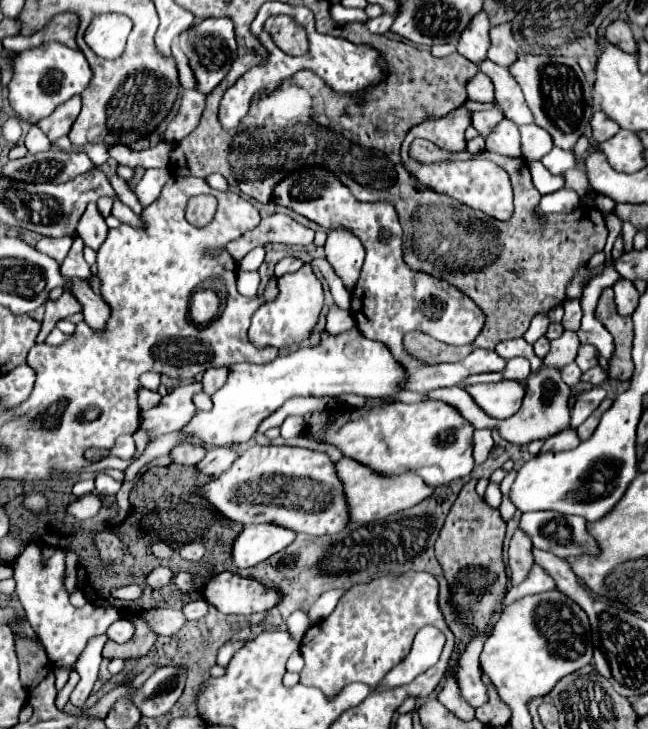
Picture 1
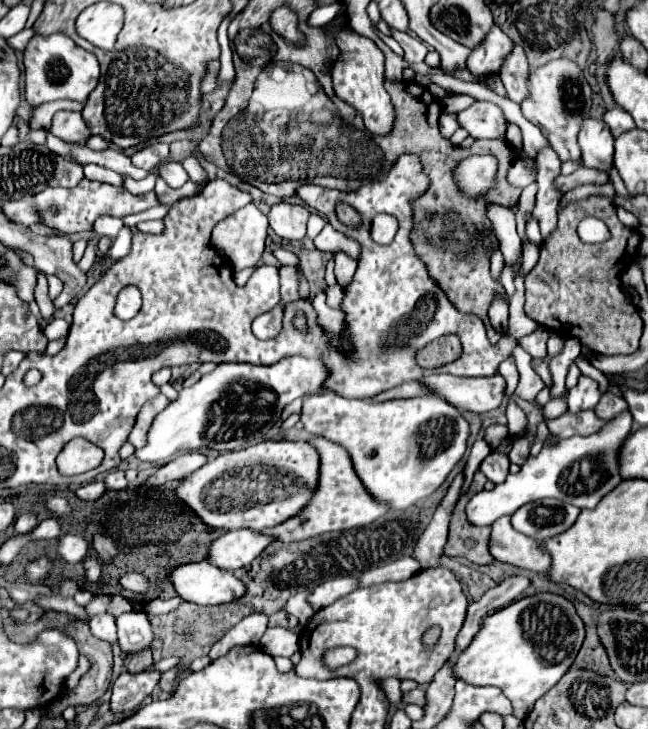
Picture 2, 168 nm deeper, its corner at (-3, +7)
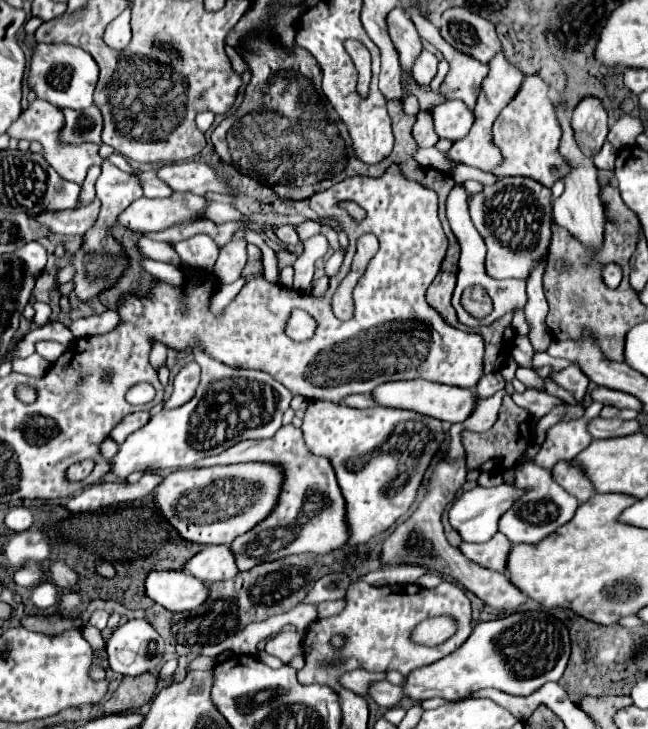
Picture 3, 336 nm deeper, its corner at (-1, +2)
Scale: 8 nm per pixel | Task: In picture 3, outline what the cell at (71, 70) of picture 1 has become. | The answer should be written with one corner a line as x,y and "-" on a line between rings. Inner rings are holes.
37,44
29,66
29,86
37,92
37,98
51,102
57,108
83,110
93,104
93,92
97,86
99,68
95,60
81,48
71,44

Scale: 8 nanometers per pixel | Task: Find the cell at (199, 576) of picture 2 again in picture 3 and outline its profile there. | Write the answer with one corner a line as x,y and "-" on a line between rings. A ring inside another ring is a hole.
167,570
151,572
147,576
145,594
169,612
183,612
203,604
207,600
209,588
187,572

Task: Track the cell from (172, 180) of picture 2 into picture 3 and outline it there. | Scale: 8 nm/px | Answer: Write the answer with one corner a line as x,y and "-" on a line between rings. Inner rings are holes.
173,192
171,198
163,198
163,200
139,198
125,212
121,212
119,222
143,234
161,232
175,224
201,218
201,214
207,210
209,204
211,202
201,196
183,194
183,192

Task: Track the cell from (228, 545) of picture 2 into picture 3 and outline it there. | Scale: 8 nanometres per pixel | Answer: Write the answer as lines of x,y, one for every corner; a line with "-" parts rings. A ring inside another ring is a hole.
221,544
221,546
205,546
183,566
183,572
197,576
205,584
213,584
237,576
239,570
231,548

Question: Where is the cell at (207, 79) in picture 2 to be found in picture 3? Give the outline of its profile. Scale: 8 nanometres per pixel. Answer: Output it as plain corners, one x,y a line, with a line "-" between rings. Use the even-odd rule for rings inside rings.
227,46
227,56
231,58
231,64
233,64
233,68
235,68
239,74
243,74
243,72
249,70
249,66
245,64
245,60
239,56
239,52
237,52
233,46

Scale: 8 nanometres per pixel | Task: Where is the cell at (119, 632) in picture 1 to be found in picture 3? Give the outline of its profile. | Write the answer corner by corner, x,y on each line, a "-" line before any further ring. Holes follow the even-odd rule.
129,620
111,634
107,642
107,654
109,668
115,674
141,676
163,664
161,660
165,654
165,642
147,620

